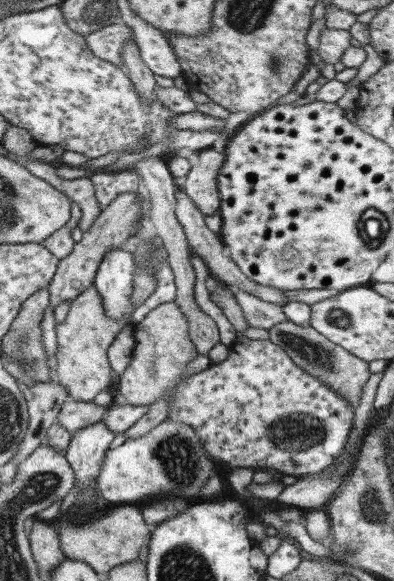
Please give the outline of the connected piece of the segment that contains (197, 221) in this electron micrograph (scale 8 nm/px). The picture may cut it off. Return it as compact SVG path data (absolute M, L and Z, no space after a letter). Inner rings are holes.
M179 184L175 187L174 192L175 204L174 204L174 215L176 216L177 222L181 225L184 237L186 238L189 251L195 254L197 257L203 261L208 273L212 274L219 282L228 285L230 288L237 288L251 294L263 302L269 302L269 304L277 304L277 306L283 306L287 304L287 299L285 299L285 292L281 292L278 289L273 289L267 286L261 286L255 282L249 280L239 272L237 265L230 260L229 257L221 254L222 241L218 234L211 232L204 223L203 217L195 207L192 200L185 194Z

